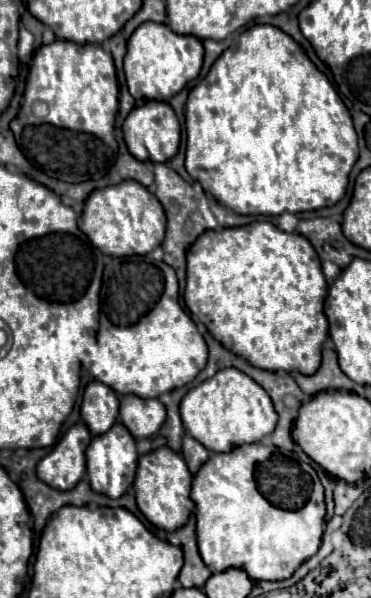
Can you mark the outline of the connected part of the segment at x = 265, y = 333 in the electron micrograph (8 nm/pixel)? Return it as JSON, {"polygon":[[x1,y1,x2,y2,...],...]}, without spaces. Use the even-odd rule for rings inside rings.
{"polygon":[[250,223,244,227,222,227,202,233,186,255,184,303,198,317,212,337,234,355,244,357,250,365,266,371,300,371,316,373,320,365,322,343,328,335,324,315,326,279,312,243,300,233,286,233,272,223]]}

